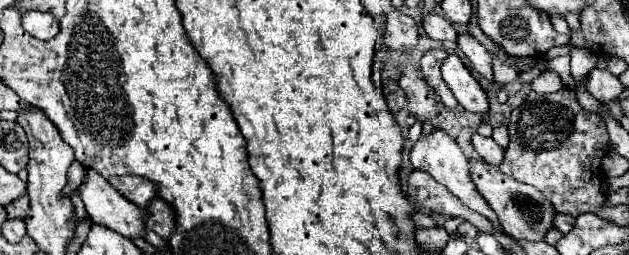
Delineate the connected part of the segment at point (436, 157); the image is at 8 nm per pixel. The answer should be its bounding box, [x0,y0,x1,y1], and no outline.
[411,130,501,232]

